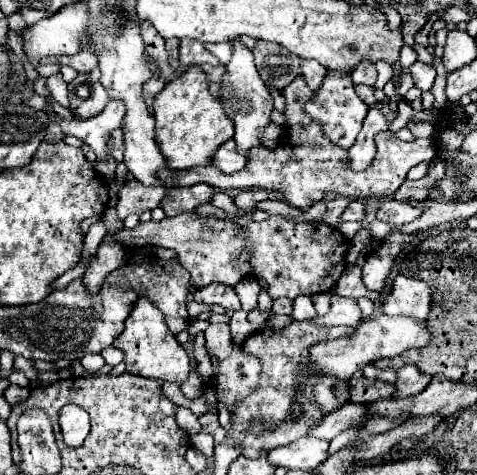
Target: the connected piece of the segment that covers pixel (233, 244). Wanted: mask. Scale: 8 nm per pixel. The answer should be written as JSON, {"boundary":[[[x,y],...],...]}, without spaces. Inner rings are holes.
{"boundary":[[[240,191],[234,195],[238,213],[218,219],[214,215],[202,217],[198,213],[180,213],[166,217],[160,223],[140,223],[134,229],[122,229],[114,239],[128,247],[168,247],[178,253],[180,263],[190,271],[192,285],[202,289],[212,281],[236,285],[246,277],[266,283],[266,293],[272,299],[298,295],[316,295],[330,291],[346,269],[346,253],[350,241],[324,221],[296,223],[288,217],[268,217],[260,223],[252,219],[256,203],[262,201],[262,191]]]}

